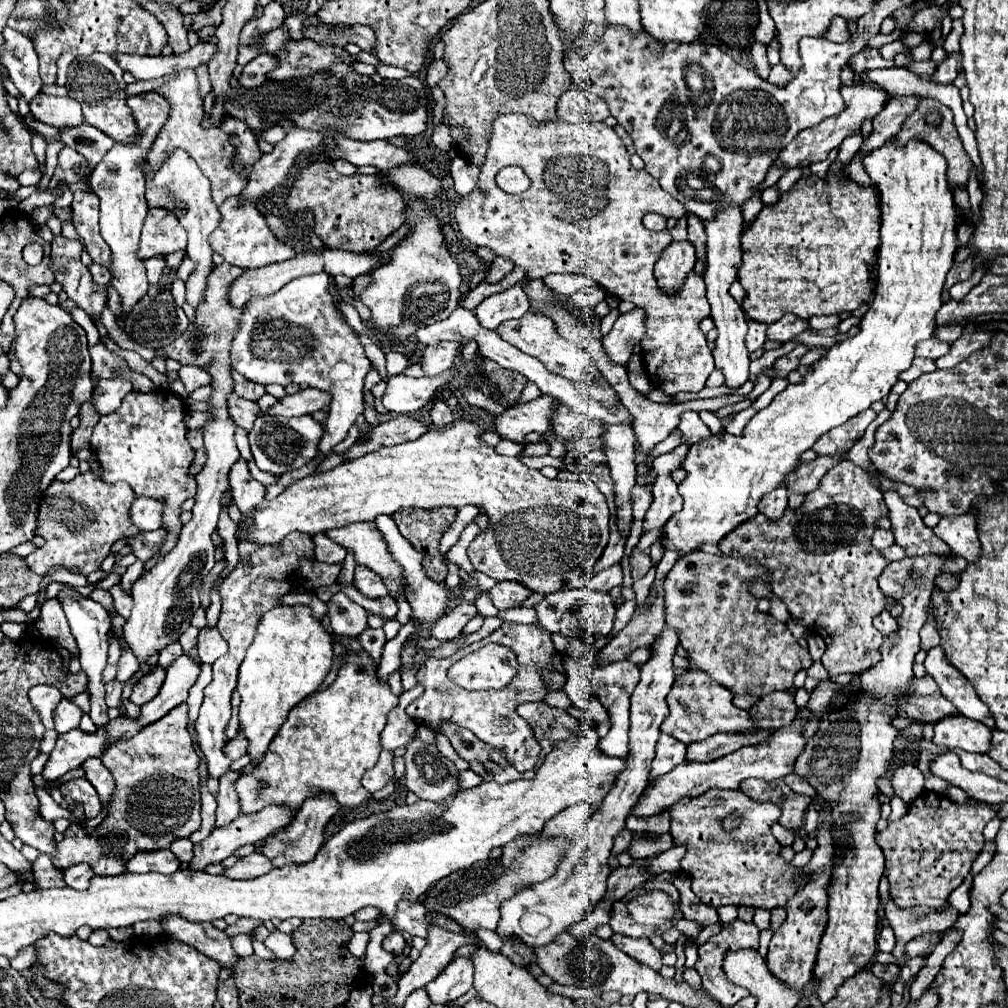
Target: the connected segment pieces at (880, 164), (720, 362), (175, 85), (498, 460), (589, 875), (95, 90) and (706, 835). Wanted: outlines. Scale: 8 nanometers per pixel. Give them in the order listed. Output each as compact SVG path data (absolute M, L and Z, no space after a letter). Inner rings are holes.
M887 141L887 145L873 149L863 157L863 169L875 181L881 193L881 243L877 259L879 283L875 299L859 323L861 331L855 337L831 347L827 355L813 365L813 371L805 375L803 383L789 385L773 399L769 407L753 415L741 437L723 433L723 439L719 441L715 435L711 435L703 443L689 449L687 457L681 461L681 467L687 471L687 477L679 483L683 509L675 513L669 523L665 523L661 539L663 551L675 551L679 553L679 559L699 551L705 543L719 545L719 541L737 525L753 519L757 515L759 499L783 483L785 475L797 467L799 455L811 449L823 433L843 425L847 419L869 409L873 401L889 395L897 375L911 367L915 345L933 335L937 325L935 313L941 307L941 289L957 249L955 207L945 177L947 161L925 143L907 143L907 147L895 147L893 141Z
M727 207L715 213L715 219L705 221L707 233L707 299L711 303L711 319L719 331L717 345L713 349L715 367L725 375L725 385L729 389L739 389L749 379L749 351L745 347L747 319L739 303L729 295L729 285L735 281L735 267L739 267L739 235L743 233L743 207Z
M181 69L179 75L171 81L167 81L165 85L157 87L155 93L163 95L169 101L169 117L165 121L165 125L161 127L151 151L149 151L149 163L153 167L159 167L159 163L165 159L167 151L173 151L175 147L185 149L189 156L193 157L195 163L199 165L199 169L209 177L211 181L211 191L213 191L213 201L219 205L223 199L227 199L227 195L239 195L245 185L247 185L247 177L243 179L241 175L237 175L233 171L233 157L235 157L235 147L229 143L227 135L219 129L219 127L211 127L211 129L203 129L201 127L201 119L205 115L203 111L203 99L199 95L199 79L195 69Z
M463 417L451 427L423 433L415 441L407 441L395 447L383 447L365 457L341 463L323 475L315 473L311 477L305 477L287 487L273 501L261 501L253 509L251 527L243 531L241 537L259 545L269 545L281 543L281 539L291 531L303 531L309 535L325 533L333 527L343 527L343 523L373 521L377 515L393 515L395 511L407 507L433 509L442 506L459 508L465 505L483 505L489 517L489 527L485 533L475 537L467 549L469 561L477 571L489 575L497 583L523 583L523 587L541 595L549 595L559 589L585 587L593 573L587 569L593 569L609 541L609 509L603 493L591 481L565 483L547 479L539 471L517 463L517 459L497 455L493 447L483 447L483 443L479 443L479 431L483 431L483 427Z
M665 627L661 631L653 645L651 645L651 659L641 665L641 681L637 683L633 695L631 695L631 729L629 729L629 757L627 757L627 769L617 777L611 791L605 795L593 817L587 821L585 831L579 831L577 839L569 845L563 861L559 863L555 875L551 879L545 879L543 883L533 883L529 887L523 887L513 899L505 901L501 907L501 921L497 927L499 937L517 937L525 945L545 945L551 939L555 939L559 933L563 933L569 925L577 923L599 899L603 897L605 881L609 877L609 853L613 849L613 839L621 833L625 827L625 819L631 815L633 805L637 803L639 795L647 787L647 771L651 771L651 759L655 757L655 743L659 739L659 725L669 715L667 707L667 693L675 681L675 669L673 669L673 655L675 647L679 645L679 639L675 631Z
M95 53L71 63L65 87L67 95L81 103L83 117L89 125L97 127L117 143L135 143L141 139L141 133L137 129L133 111L127 107L125 85L127 83L123 81L123 69L119 69L115 59L105 53Z
M709 789L700 796L683 797L673 803L669 815L673 845L687 847L685 857L679 861L681 871L691 875L693 893L709 907L745 905L771 911L773 907L783 907L789 895L803 888L811 878L810 875L802 878L798 874L802 868L789 867L789 863L779 857L781 845L771 835L771 825L779 819L779 807L771 803L755 803L739 789ZM731 811L741 811L745 819L735 831L723 831L719 819Z

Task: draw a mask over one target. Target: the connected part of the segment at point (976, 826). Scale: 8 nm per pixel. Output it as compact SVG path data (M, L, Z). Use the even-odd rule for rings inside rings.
M929 793L929 799L915 797L899 821L889 821L887 829L875 835L885 855L885 877L889 879L889 893L895 905L899 909L917 905L929 909L943 907L951 891L969 875L971 863L985 843L983 827L993 817L993 807L985 803L961 805L951 799L941 799L939 793Z

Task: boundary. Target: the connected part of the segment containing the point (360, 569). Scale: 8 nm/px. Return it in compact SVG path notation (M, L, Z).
M363 565L355 567L355 581L353 581L353 585L365 597L383 597L387 593L387 589L383 587L383 581L379 579L379 575L375 575L369 567L363 567Z

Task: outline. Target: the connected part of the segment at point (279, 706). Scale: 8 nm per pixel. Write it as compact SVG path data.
M283 605L277 609L271 609L263 615L255 641L247 649L247 655L239 669L239 683L237 691L241 693L241 705L239 705L239 733L249 741L247 755L253 765L259 765L261 759L267 753L267 747L271 739L277 735L279 727L287 719L289 711L303 701L307 695L311 695L327 677L333 665L333 641L331 635L325 631L321 621L311 617L311 609L305 605Z

